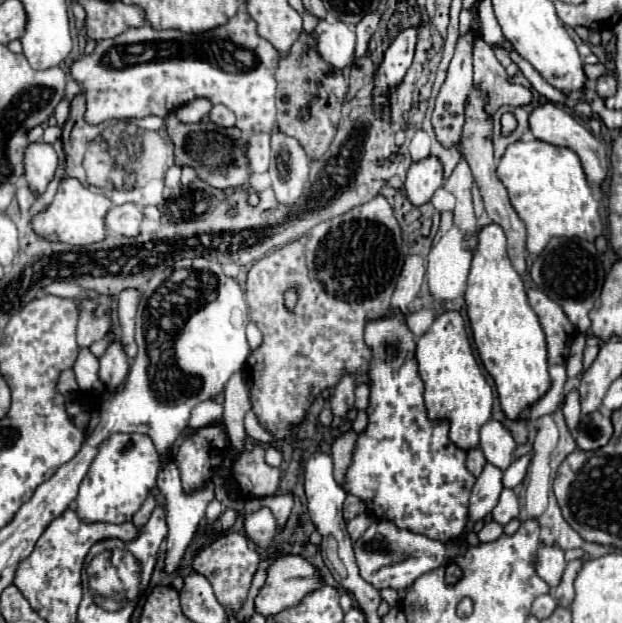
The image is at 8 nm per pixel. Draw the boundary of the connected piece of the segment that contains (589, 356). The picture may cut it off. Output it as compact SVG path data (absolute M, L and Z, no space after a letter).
M587 337L587 347L585 347L585 355L583 355L583 371L579 373L579 377L577 379L581 379L583 377L583 373L591 367L591 363L595 361L595 357L597 357L597 353L599 353L599 341L595 339L595 337Z

